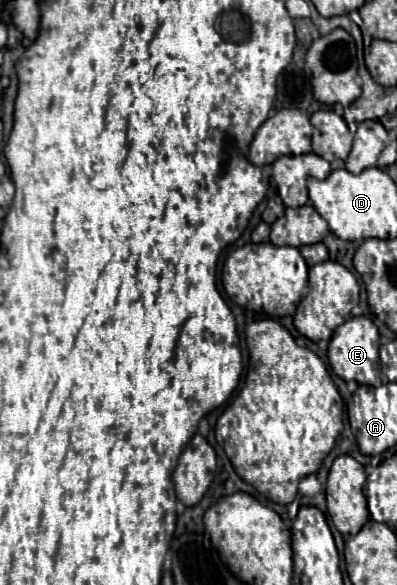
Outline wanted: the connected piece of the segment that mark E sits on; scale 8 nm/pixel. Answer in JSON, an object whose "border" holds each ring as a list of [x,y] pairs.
{"border":[[[351,317],[339,329],[335,329],[329,341],[329,365],[335,375],[345,381],[357,381],[359,385],[381,385],[381,361],[379,361],[379,331],[369,317]]]}

